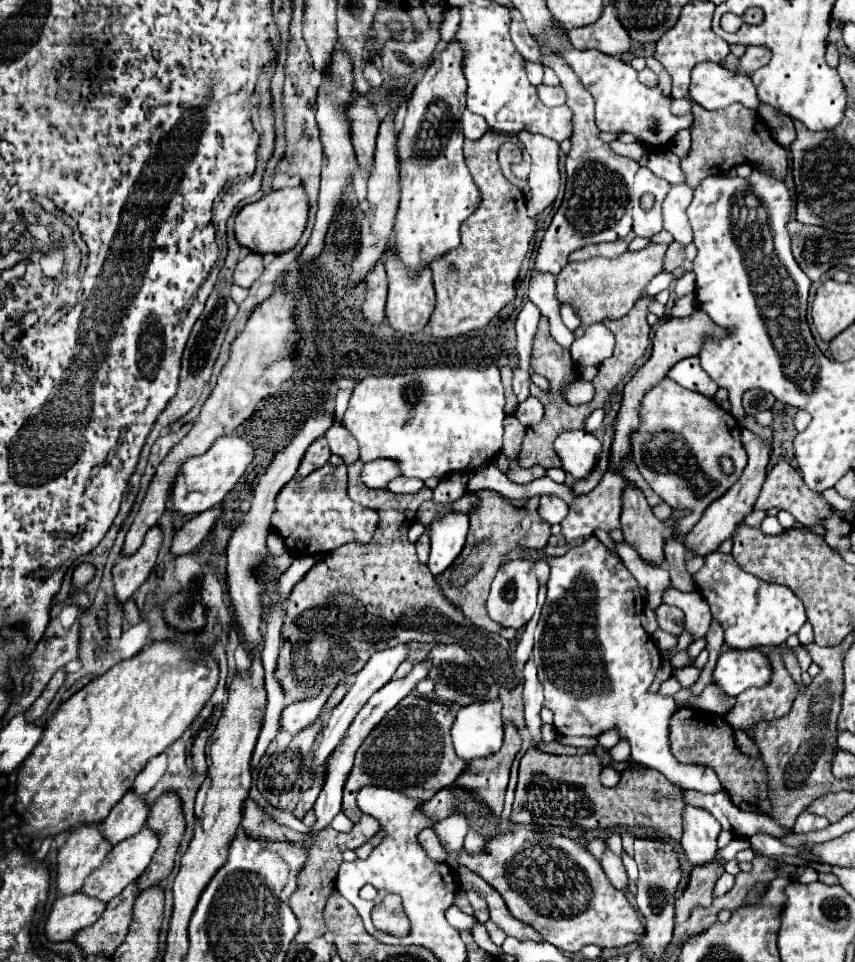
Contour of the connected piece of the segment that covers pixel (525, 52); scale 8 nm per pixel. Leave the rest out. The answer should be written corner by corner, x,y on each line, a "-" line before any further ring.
511,9
511,39
513,39
515,47
517,47
517,51
527,61
543,63
543,55
539,51
539,43
529,35
527,25
525,25
521,13
517,13
517,9

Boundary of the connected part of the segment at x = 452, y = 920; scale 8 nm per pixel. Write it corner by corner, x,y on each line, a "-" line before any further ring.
451,905
449,909
447,909
447,913
445,913
445,917
447,917
447,921
449,921
449,925
451,927
455,927
457,931
471,931
479,921
475,919
475,917
471,917
471,915
465,915
457,905

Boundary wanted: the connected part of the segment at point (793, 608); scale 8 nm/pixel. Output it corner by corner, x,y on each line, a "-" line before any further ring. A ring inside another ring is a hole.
719,551
707,555
705,569
695,575
695,583
711,607
713,621
723,627
725,643
731,649
781,645
807,621
801,599
793,595
789,587
767,583
745,573
743,569
739,569
731,555

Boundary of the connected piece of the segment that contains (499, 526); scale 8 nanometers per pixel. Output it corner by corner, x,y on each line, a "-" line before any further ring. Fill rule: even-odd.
481,489
475,493
479,503
469,511
471,529
467,535
467,543
457,557
457,561
445,569
441,575
437,575
437,583
443,591
443,595
457,605
465,613
465,619
469,619
473,625
483,627
489,625
489,631
499,633
503,627
499,627
485,611
485,601
489,595
489,585
497,573
497,569
503,565
507,555
517,547
529,547
529,549
543,549
549,539
549,527
541,517
537,515
537,497
527,501
525,507
515,507
509,503
501,493
491,493
491,489

